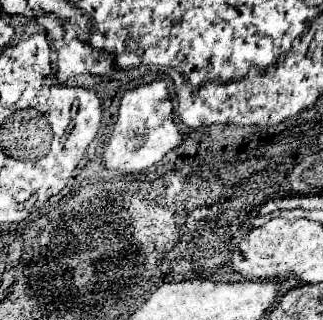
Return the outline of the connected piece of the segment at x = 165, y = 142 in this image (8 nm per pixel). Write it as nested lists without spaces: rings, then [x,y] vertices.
[[[153,80],[149,84],[137,84],[121,96],[119,118],[109,140],[103,146],[101,162],[109,170],[119,172],[139,172],[157,164],[169,150],[181,144],[183,136],[173,122],[173,104],[163,80]]]

